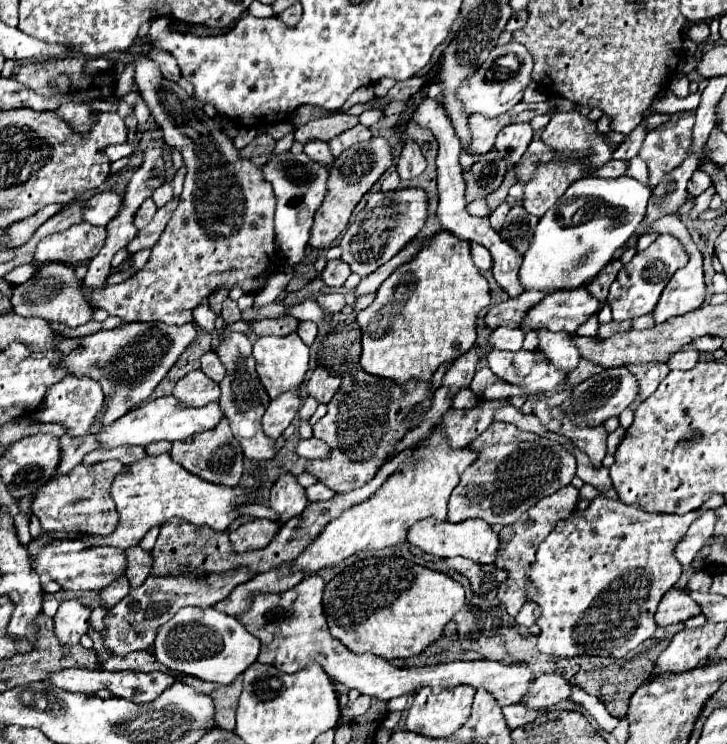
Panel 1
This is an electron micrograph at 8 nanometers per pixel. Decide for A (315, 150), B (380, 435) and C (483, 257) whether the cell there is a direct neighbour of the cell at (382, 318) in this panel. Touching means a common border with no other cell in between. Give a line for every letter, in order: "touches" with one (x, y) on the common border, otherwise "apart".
A: apart
B: touches (391, 378)
C: touches (472, 260)

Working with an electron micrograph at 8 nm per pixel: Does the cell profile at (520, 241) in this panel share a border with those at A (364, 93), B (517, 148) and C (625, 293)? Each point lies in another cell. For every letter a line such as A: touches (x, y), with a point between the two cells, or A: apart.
A: apart
B: apart
C: apart

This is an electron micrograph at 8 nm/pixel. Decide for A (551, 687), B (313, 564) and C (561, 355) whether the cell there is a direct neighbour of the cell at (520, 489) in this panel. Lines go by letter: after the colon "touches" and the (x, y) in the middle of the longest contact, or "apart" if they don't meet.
A: apart
B: touches (459, 479)
C: apart

